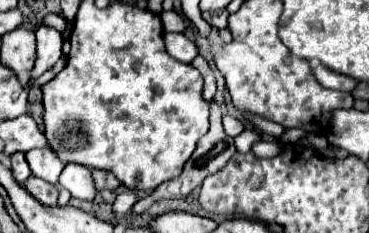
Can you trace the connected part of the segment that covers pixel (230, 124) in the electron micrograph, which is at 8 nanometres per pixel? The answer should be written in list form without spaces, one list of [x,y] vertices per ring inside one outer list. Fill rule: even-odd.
[[[225,115],[223,117],[223,127],[225,127],[225,133],[231,135],[231,137],[237,137],[245,129],[245,125],[239,119],[231,117],[231,115]]]

